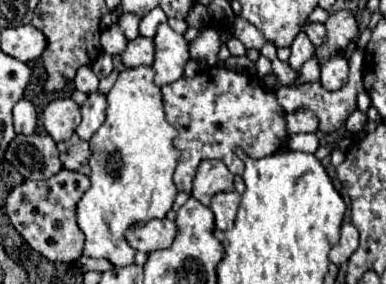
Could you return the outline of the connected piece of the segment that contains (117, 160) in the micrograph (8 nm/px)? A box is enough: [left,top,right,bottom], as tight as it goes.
[77,67,179,267]

